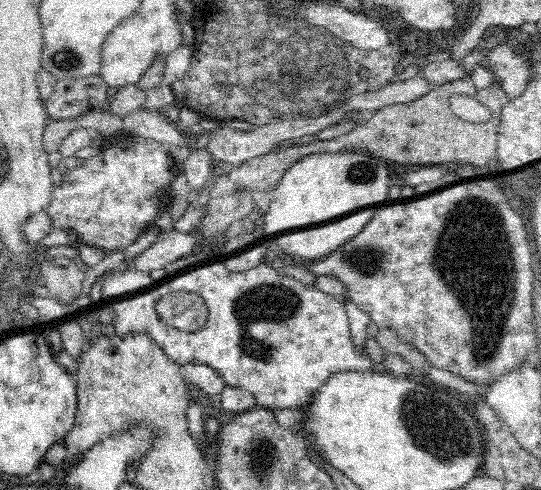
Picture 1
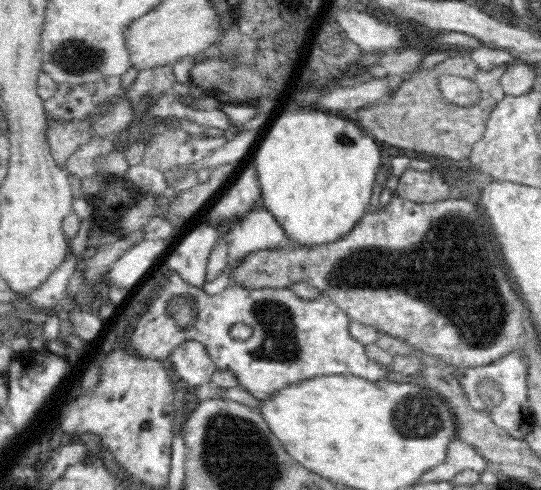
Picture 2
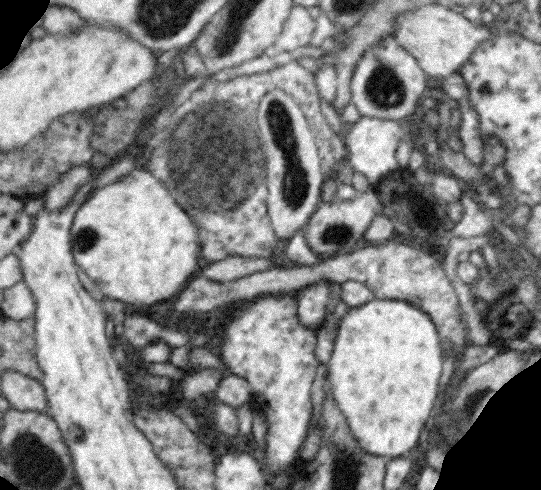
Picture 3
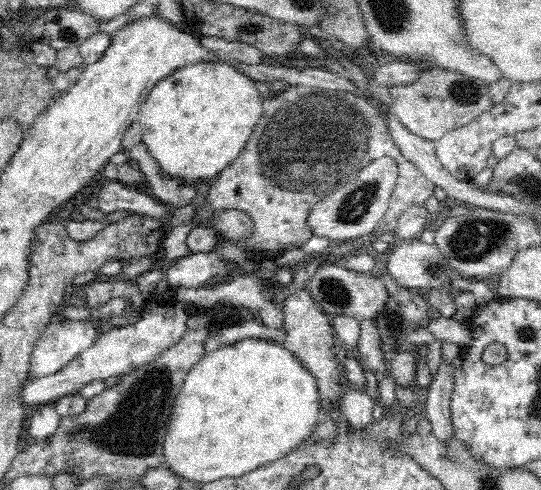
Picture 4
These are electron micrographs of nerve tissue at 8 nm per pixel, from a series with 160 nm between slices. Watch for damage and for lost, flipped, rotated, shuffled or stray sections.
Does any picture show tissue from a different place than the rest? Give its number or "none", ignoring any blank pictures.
none

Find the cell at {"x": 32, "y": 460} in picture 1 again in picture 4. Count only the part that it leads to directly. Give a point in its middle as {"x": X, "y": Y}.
{"x": 540, "y": 408}

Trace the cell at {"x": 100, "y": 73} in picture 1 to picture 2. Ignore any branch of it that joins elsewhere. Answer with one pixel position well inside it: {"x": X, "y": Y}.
{"x": 182, "y": 24}

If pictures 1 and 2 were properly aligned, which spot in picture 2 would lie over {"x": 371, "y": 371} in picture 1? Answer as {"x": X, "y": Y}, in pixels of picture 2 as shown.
{"x": 365, "y": 381}

